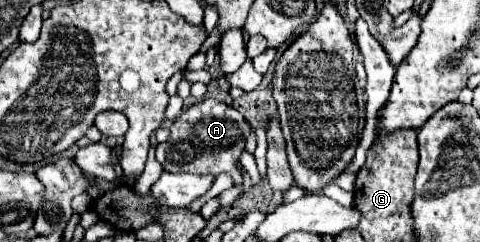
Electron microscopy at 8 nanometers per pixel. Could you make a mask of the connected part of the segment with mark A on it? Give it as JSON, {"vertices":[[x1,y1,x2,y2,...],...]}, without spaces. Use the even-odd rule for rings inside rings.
{"vertices":[[204,98,196,104,190,106,192,112,186,114,186,116,180,116,172,122,170,130,170,138,164,142,164,144,158,144,156,146,156,158,158,162,162,164,162,168,166,172,192,172,192,174,212,174,214,178,220,176,222,172,226,172,232,180,234,180,234,186,242,186,242,172,238,168,238,160,240,160,240,154,244,152,244,144,246,144,246,136,252,132,248,120,238,112,234,110,232,106,224,104,224,102,218,102,214,98]]}

